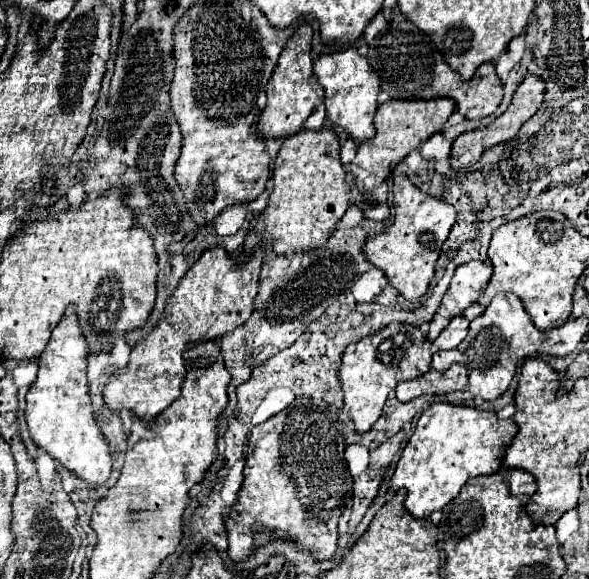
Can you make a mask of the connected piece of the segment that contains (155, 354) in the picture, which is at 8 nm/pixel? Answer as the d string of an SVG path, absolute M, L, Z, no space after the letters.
M223 245L207 249L193 267L179 281L177 289L165 303L165 313L157 321L155 329L147 333L137 345L131 347L129 367L113 373L103 387L105 403L111 411L129 409L141 419L155 419L173 399L181 393L181 383L185 379L183 353L203 341L219 339L223 333L233 331L243 325L253 313L253 299L257 295L259 271L263 263L263 251L253 253L253 257L237 265Z

